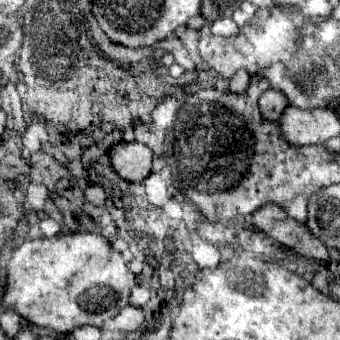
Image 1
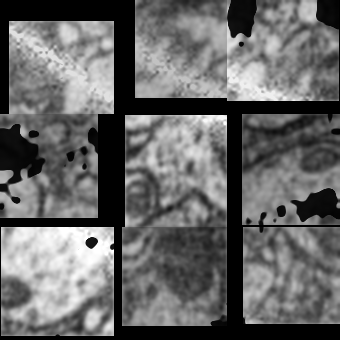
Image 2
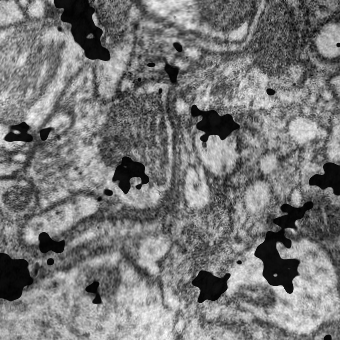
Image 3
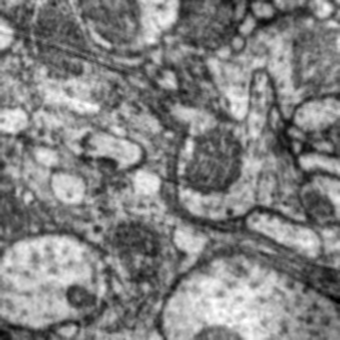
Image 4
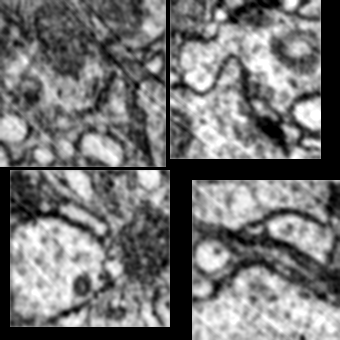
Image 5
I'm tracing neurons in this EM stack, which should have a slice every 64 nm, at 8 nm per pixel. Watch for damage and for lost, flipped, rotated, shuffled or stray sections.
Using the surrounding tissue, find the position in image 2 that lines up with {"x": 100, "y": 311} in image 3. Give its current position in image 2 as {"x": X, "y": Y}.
{"x": 319, "y": 178}

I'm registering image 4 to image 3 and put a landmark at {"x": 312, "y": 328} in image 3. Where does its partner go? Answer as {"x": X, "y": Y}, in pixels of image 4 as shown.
{"x": 34, "y": 325}

